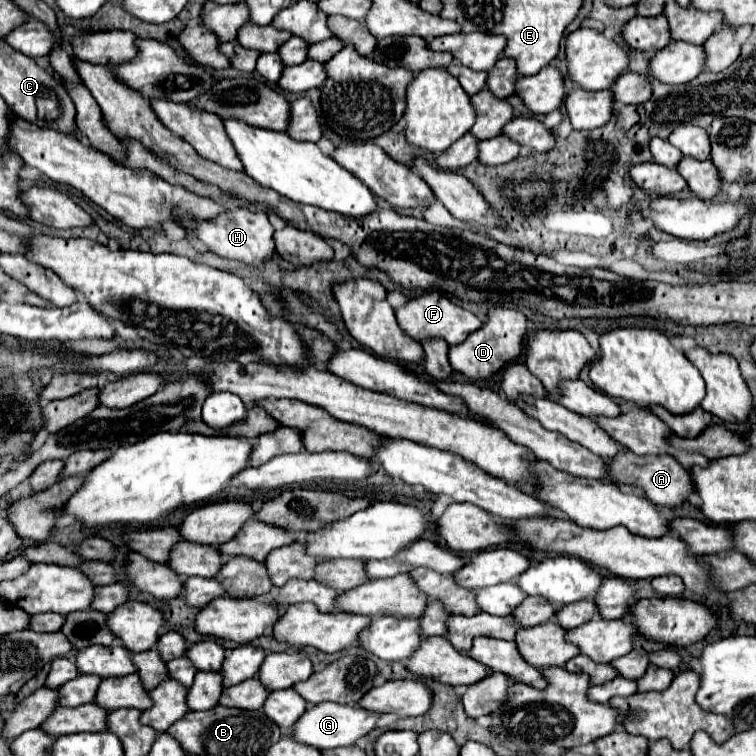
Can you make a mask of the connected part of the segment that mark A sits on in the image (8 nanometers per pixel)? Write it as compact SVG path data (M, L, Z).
M622 450L620 454L616 454L616 458L606 460L606 466L616 484L640 488L644 496L650 502L656 502L658 506L676 508L678 504L686 502L686 494L692 492L690 472L684 466L680 466L680 462L676 462L672 456L654 456L654 454L636 456L632 454L632 450Z

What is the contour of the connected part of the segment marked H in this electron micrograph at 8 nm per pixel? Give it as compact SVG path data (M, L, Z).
M172 208L172 218L176 224L180 224L188 238L196 238L200 242L204 242L214 254L224 256L224 258L232 258L232 260L242 260L246 264L260 264L264 260L268 260L274 252L274 228L268 222L268 216L264 212L254 212L248 208L236 208L236 210L226 210L222 214L218 214L216 218L192 218L190 214L184 214L180 208Z

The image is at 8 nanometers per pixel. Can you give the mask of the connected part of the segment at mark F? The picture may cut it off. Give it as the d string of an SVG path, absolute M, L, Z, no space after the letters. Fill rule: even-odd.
M430 290L430 292L424 292L422 296L408 300L408 304L400 308L400 314L396 318L400 328L418 342L438 336L438 338L444 338L448 344L460 344L466 340L468 334L472 334L482 326L482 322L470 310L464 310L462 306L454 304L446 294L438 290Z

